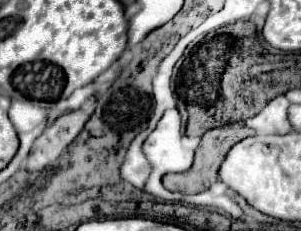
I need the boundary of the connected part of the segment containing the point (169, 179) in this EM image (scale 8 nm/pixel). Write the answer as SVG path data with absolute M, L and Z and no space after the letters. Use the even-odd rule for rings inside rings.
M241 122L207 130L195 152L193 166L183 174L165 174L163 184L171 192L197 194L207 190L217 180L217 170L227 156L229 148L239 140L253 136L255 132Z

